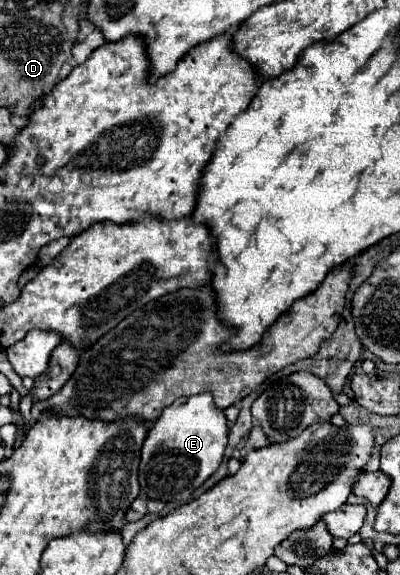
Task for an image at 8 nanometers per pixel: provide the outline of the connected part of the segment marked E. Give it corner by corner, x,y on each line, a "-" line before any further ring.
211,394
177,398
163,410
157,422
149,426
143,442
139,466
141,496
147,500
187,502
191,494
219,468
227,446
227,430
227,418
223,410
215,410

